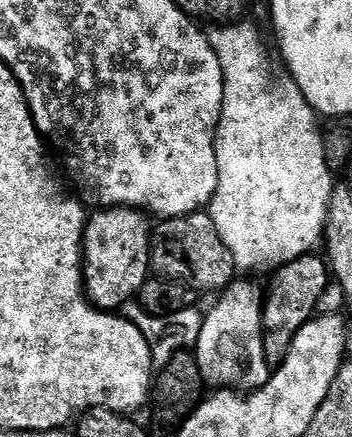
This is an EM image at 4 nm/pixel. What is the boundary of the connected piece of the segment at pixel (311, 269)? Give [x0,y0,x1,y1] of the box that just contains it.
[265,254,332,353]

